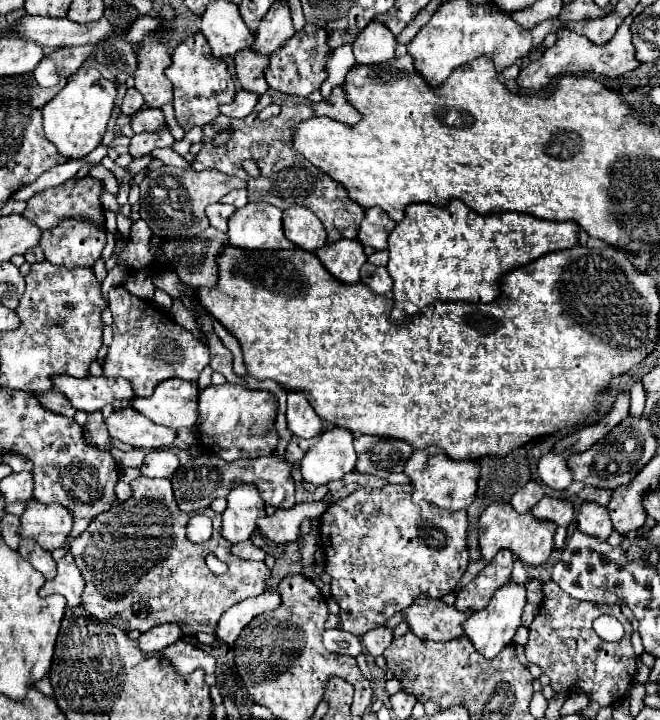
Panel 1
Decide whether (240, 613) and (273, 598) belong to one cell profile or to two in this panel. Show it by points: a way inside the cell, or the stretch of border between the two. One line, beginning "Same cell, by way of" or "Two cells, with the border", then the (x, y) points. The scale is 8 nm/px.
Same cell, by way of (257, 606)

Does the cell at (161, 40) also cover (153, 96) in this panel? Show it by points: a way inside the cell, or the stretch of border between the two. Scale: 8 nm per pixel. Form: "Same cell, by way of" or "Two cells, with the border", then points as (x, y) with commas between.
Same cell, by way of (154, 44)

